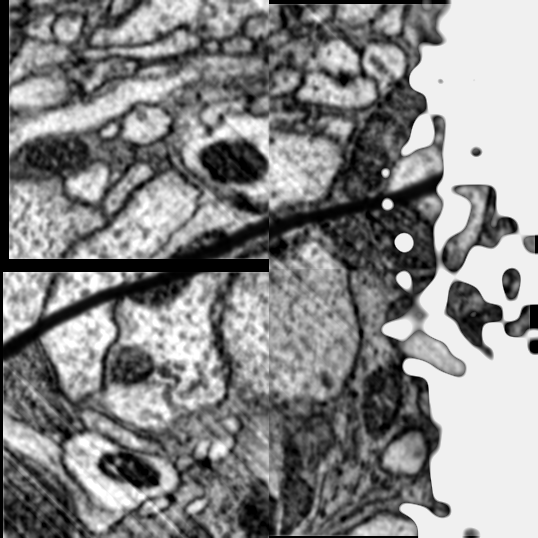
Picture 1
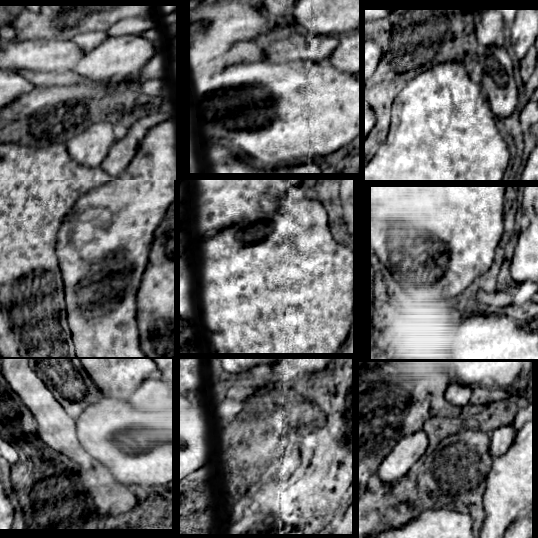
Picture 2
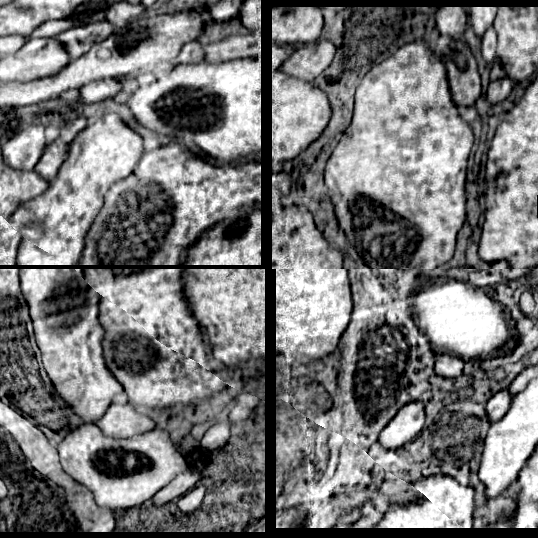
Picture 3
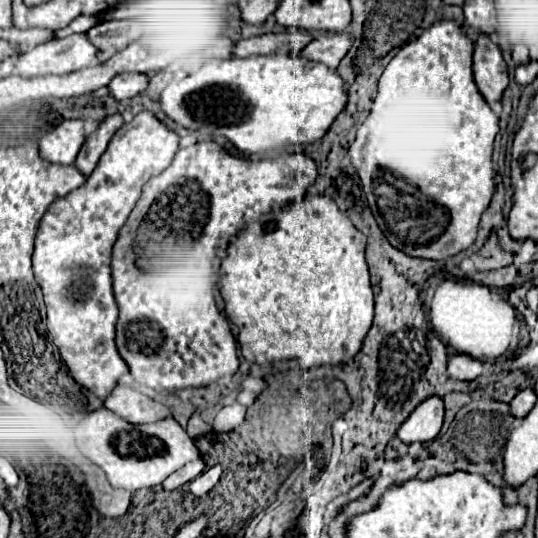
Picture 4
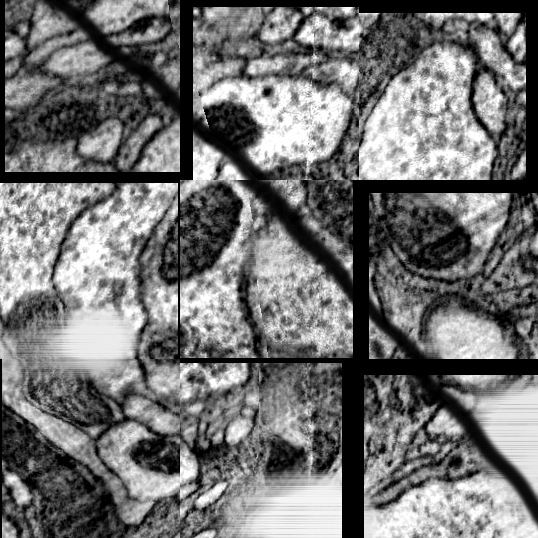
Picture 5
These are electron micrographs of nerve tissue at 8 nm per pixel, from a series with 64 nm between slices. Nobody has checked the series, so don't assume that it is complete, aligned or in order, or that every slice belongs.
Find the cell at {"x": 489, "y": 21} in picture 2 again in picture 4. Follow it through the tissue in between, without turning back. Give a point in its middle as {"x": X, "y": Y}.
{"x": 481, "y": 12}

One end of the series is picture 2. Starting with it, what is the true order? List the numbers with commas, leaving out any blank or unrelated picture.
2, 3, 4, 5, 1

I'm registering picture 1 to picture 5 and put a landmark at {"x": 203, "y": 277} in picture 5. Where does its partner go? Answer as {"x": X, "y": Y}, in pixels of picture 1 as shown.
{"x": 173, "y": 303}

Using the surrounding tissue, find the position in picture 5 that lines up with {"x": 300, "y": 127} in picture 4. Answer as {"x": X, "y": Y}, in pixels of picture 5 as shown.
{"x": 312, "y": 150}

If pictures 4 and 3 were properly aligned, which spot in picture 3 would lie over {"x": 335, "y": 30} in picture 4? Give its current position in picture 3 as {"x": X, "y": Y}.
{"x": 311, "y": 45}

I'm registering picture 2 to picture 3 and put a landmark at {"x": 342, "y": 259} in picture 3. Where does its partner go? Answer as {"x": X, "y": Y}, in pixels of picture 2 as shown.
{"x": 375, "y": 267}

